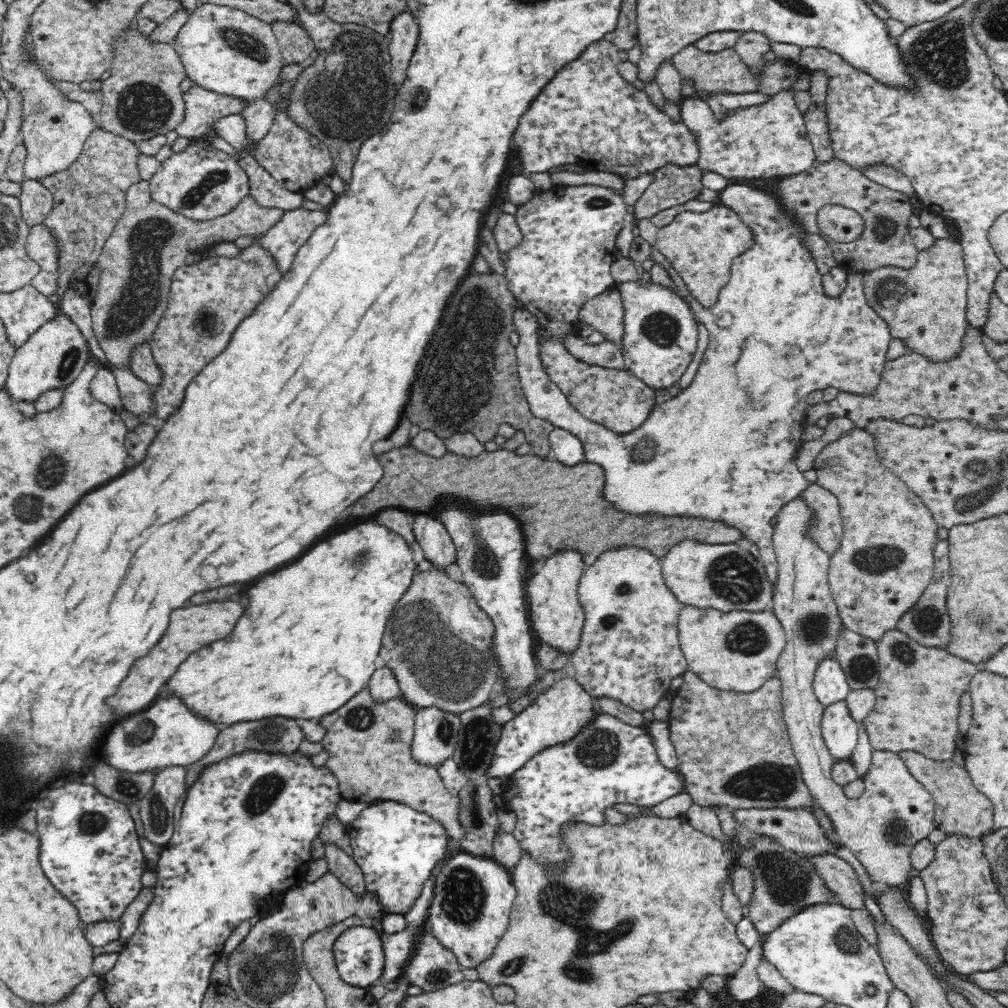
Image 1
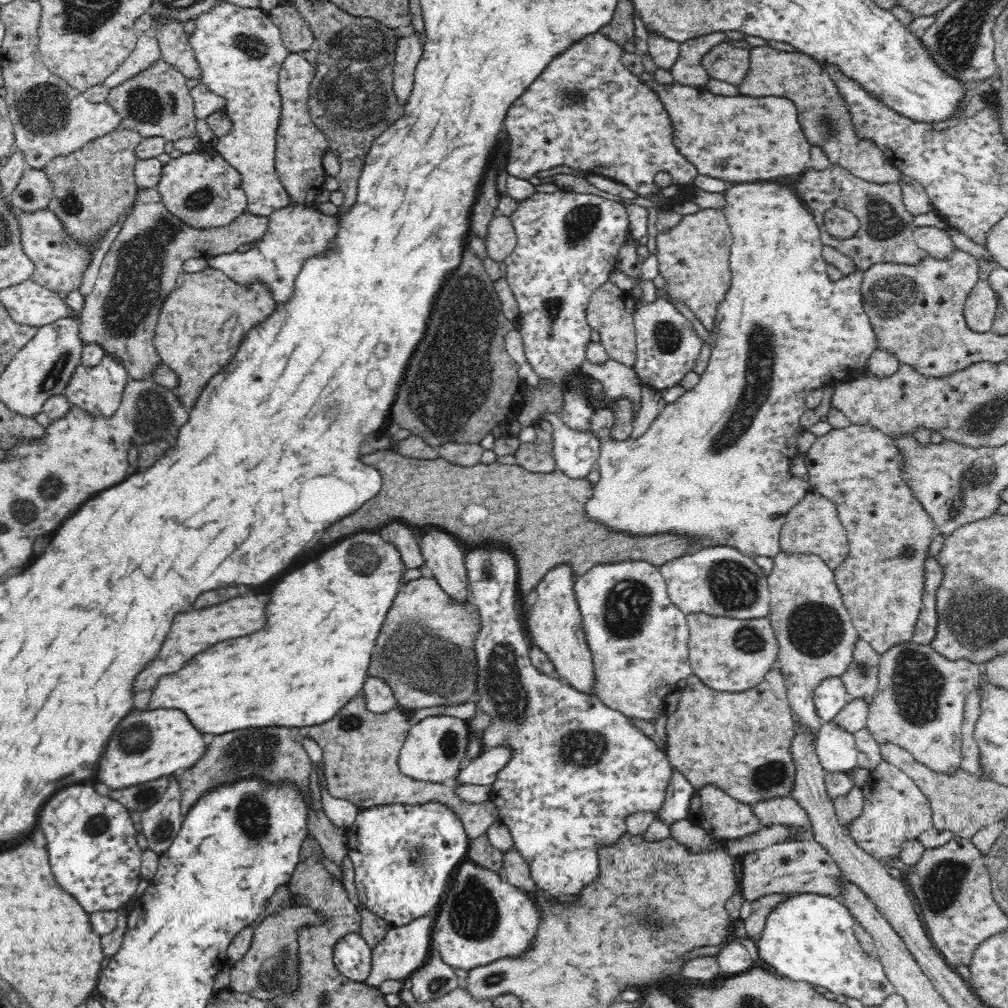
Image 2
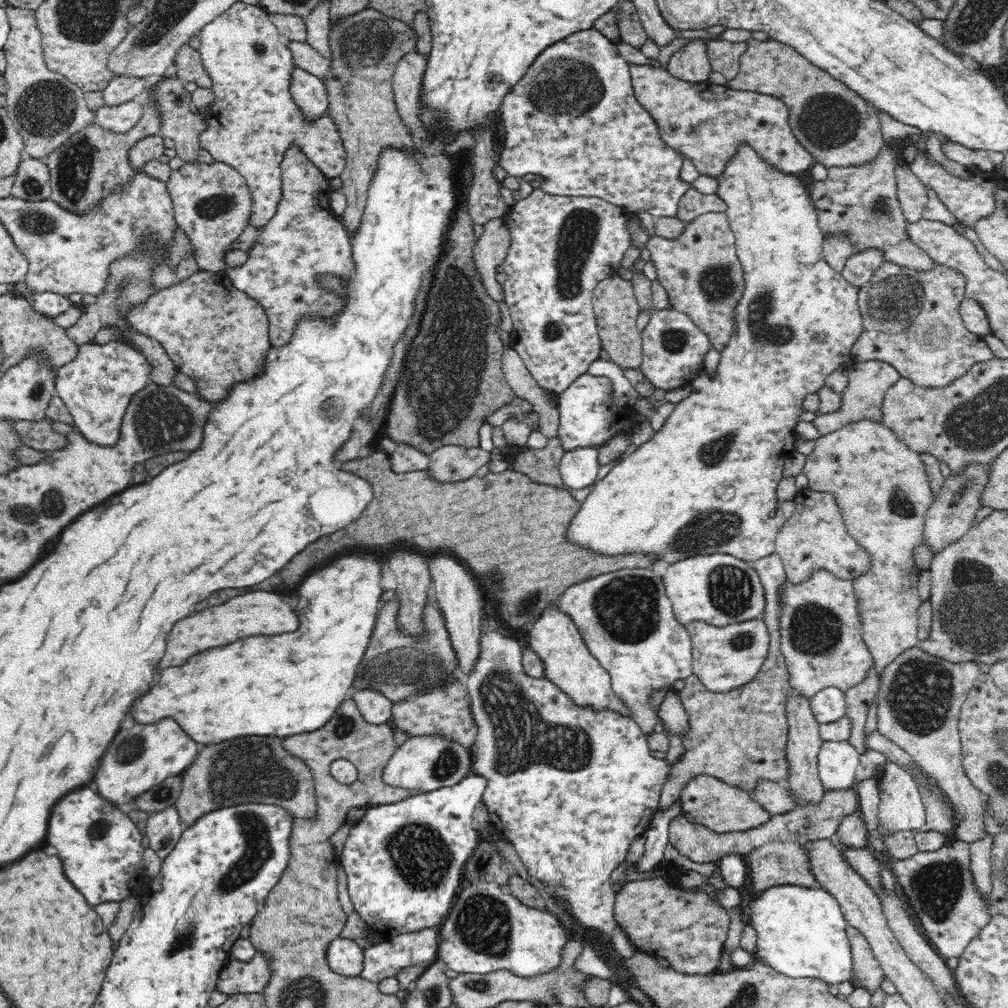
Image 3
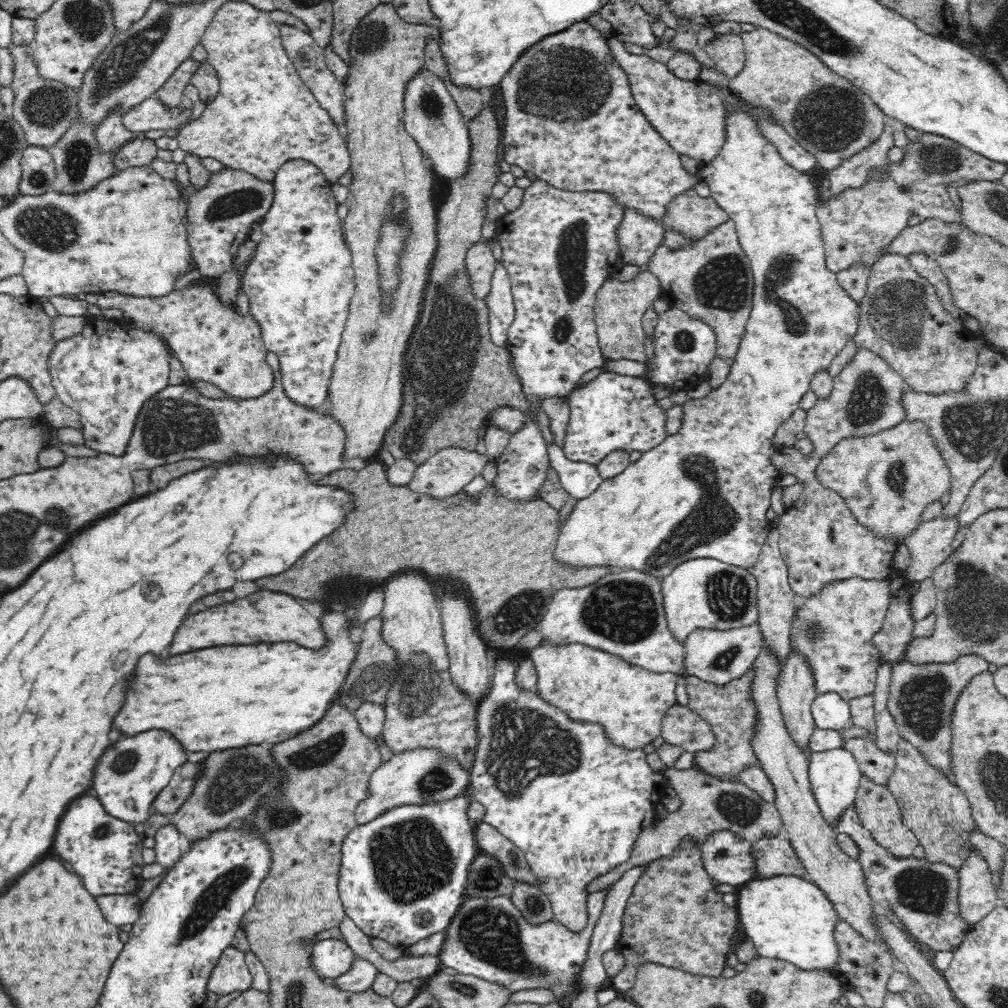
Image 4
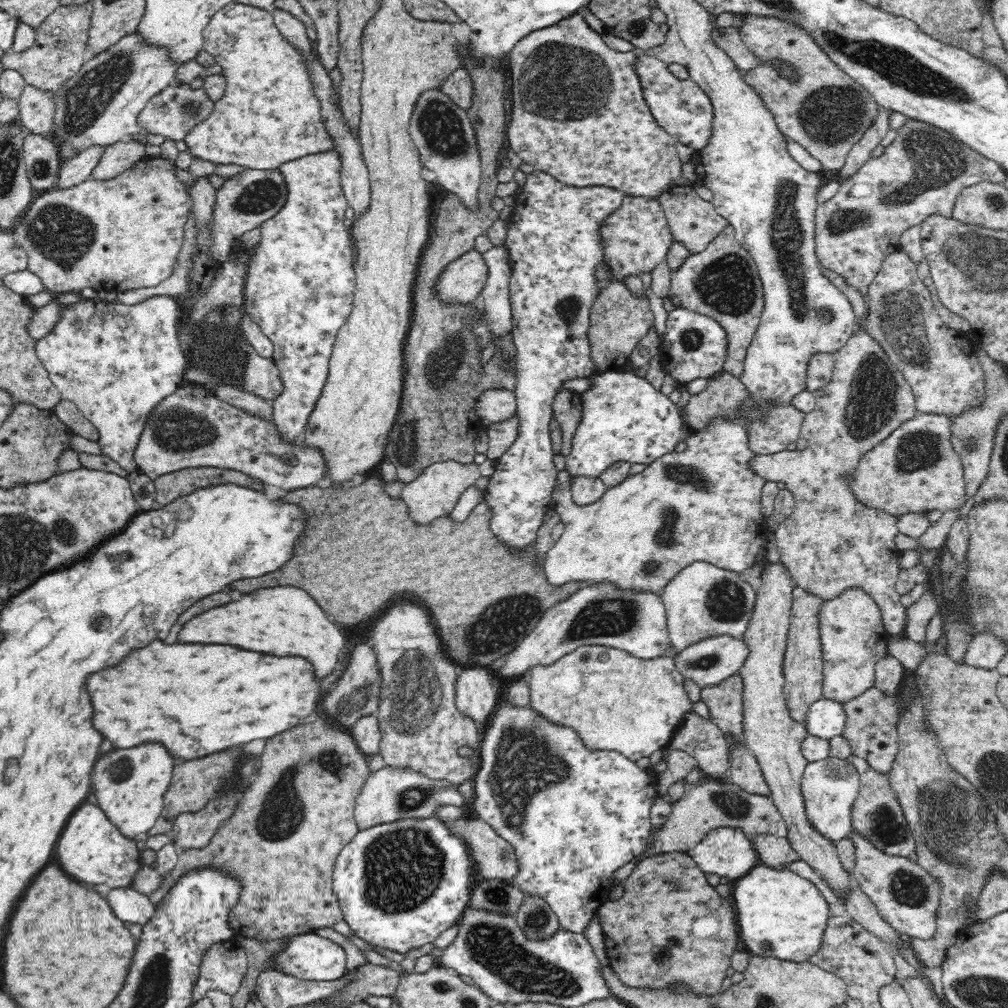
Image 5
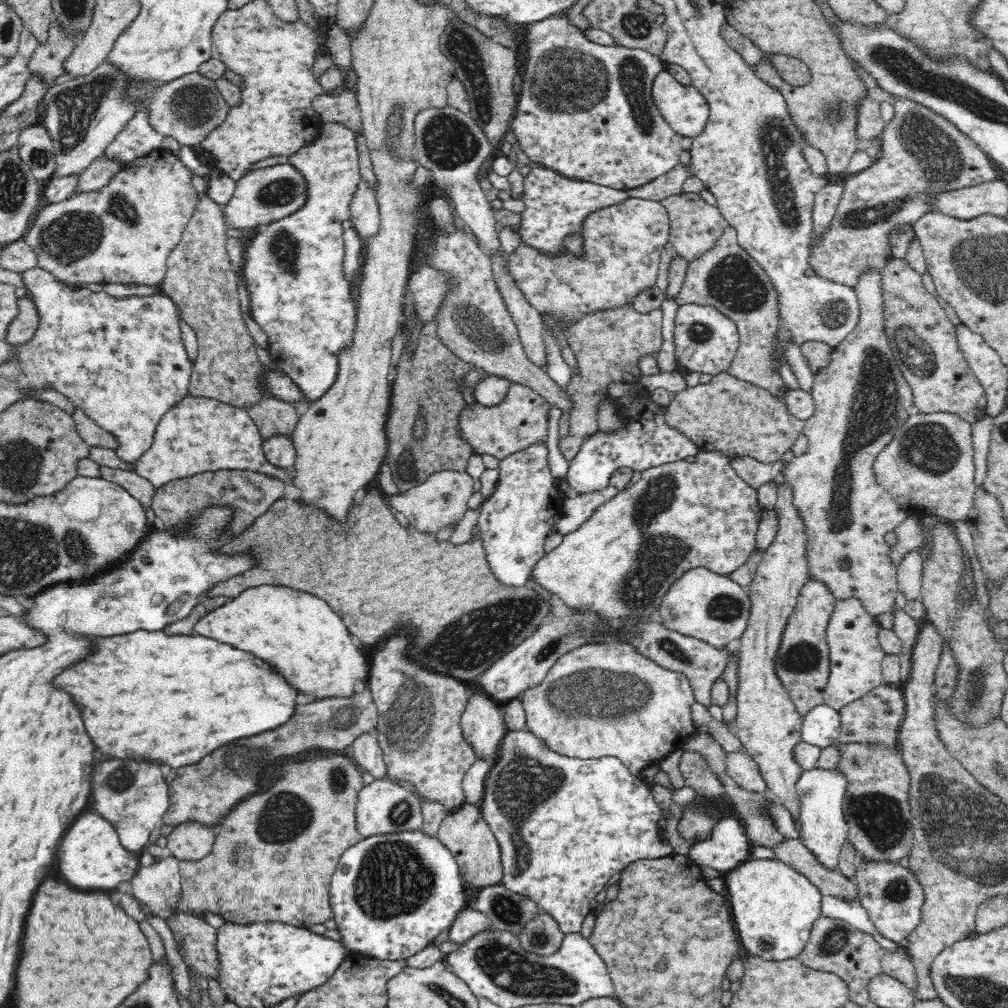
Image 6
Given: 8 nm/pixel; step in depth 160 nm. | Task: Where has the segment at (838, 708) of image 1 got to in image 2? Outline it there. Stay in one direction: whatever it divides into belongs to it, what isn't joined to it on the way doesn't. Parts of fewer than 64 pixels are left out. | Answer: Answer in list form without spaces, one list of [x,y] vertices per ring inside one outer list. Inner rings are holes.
[[[834,719],[823,721],[814,749],[825,771],[846,774],[858,767],[855,736]]]

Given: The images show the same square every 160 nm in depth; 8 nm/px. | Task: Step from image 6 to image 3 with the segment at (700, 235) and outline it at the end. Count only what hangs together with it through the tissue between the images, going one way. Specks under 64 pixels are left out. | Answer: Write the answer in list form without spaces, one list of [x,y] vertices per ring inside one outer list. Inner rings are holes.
[[[690,187],[681,197],[677,216],[688,224],[695,216],[705,212],[725,212],[726,201],[717,194],[702,194],[696,187]]]

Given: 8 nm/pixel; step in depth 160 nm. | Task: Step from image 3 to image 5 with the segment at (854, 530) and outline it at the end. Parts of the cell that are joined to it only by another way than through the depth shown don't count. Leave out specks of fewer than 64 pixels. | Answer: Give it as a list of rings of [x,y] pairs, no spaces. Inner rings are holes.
[[[918,413],[912,420],[903,422],[884,440],[877,442],[859,458],[857,465],[845,474],[847,487],[861,506],[896,519],[911,513],[956,510],[964,502],[964,479],[962,465],[950,442],[950,421],[947,415]]]

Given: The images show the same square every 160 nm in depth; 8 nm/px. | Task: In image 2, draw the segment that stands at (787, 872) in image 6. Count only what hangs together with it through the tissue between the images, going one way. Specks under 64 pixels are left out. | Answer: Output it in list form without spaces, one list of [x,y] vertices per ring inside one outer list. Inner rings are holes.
[[[794,893],[786,902],[782,902],[768,916],[768,922],[761,935],[755,940],[759,956],[775,971],[793,982],[806,982],[812,987],[820,986],[840,997],[858,1000],[864,1006],[880,1006],[888,996],[895,994],[895,987],[885,976],[882,963],[868,953],[853,931],[854,915],[839,898],[818,894]]]

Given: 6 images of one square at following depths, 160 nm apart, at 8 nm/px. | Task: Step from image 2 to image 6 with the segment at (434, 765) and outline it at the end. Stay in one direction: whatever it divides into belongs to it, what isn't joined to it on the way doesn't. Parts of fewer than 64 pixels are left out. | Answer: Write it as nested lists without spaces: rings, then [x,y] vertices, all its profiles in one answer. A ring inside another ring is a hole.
[[[374,779],[360,789],[356,806],[356,824],[363,837],[375,834],[418,830],[423,826],[421,800],[410,787],[396,780]]]

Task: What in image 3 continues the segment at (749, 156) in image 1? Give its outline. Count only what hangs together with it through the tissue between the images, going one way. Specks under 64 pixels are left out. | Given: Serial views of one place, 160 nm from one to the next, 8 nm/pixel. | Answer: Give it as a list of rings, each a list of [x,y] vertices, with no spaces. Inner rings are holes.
[[[650,63],[644,64],[644,66],[630,64],[629,71],[635,97],[644,109],[650,111],[652,117],[656,119],[662,138],[684,159],[690,160],[701,175],[722,176],[722,173],[727,169],[728,162],[737,156],[740,148],[744,145],[747,145],[762,162],[777,170],[778,173],[794,175],[796,172],[811,169],[814,158],[799,142],[799,138],[796,138],[791,127],[790,112],[780,97],[730,89],[709,81],[696,84],[682,81]]]

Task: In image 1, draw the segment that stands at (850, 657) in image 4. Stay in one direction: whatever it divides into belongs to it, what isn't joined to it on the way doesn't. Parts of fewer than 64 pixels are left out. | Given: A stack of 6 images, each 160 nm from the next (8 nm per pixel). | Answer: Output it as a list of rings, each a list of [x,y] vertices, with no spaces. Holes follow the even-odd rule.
[[[796,496],[792,502],[785,503],[774,519],[773,543],[778,558],[778,580],[773,587],[774,614],[779,618],[785,631],[786,642],[777,662],[776,675],[781,680],[783,694],[783,715],[789,732],[789,741],[799,762],[803,781],[811,792],[815,806],[831,822],[835,839],[846,845],[854,858],[858,858],[868,872],[875,885],[880,884],[888,890],[902,890],[907,898],[908,886],[912,882],[912,848],[917,842],[928,839],[935,826],[935,802],[928,788],[918,782],[906,767],[899,753],[889,750],[874,750],[871,756],[869,772],[864,775],[864,792],[859,799],[848,798],[843,786],[832,778],[835,758],[830,753],[821,731],[821,720],[825,706],[817,699],[813,689],[813,678],[816,665],[822,657],[836,654],[835,644],[840,630],[844,628],[839,617],[836,601],[830,590],[828,572],[831,556],[816,541],[813,530],[816,530],[817,515],[803,498]]]

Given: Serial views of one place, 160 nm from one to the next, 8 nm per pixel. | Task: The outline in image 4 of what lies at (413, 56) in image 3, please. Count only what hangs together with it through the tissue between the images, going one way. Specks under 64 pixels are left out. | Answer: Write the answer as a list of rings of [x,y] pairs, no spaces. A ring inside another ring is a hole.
[[[425,66],[408,80],[403,96],[403,125],[432,161],[432,170],[449,181],[465,174],[471,143],[467,123],[445,82]]]

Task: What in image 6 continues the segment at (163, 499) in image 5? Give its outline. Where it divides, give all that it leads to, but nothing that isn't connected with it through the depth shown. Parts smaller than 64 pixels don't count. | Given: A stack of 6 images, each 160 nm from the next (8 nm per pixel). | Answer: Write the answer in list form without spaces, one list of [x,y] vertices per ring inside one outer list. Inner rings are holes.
[[[217,470],[216,472],[201,472],[192,476],[177,478],[176,480],[169,480],[166,484],[155,487],[151,508],[164,527],[179,527],[184,526],[185,519],[188,519],[189,515],[197,514],[197,512],[204,510],[204,507],[209,504],[212,506],[220,506],[221,504],[228,506],[228,503],[230,503],[236,507],[235,522],[231,526],[231,534],[240,535],[246,532],[248,527],[254,524],[276,500],[283,496],[284,482],[280,482],[272,476],[264,473],[250,472],[249,470]]]

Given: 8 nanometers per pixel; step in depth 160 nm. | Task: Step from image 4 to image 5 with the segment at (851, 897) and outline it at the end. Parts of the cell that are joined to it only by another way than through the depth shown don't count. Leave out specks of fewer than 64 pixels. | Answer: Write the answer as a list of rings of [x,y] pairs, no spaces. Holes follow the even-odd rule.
[[[781,562],[772,564],[768,570],[761,572],[761,580],[756,608],[747,632],[743,635],[744,641],[750,647],[750,654],[739,672],[743,680],[744,747],[757,758],[765,781],[770,787],[769,797],[787,824],[786,837],[791,847],[799,854],[800,860],[806,862],[814,870],[814,874],[818,874],[826,882],[826,886],[840,900],[840,904],[844,905],[856,882],[853,873],[844,868],[843,862],[840,861],[836,842],[820,833],[808,818],[801,787],[808,763],[801,747],[808,735],[807,729],[804,724],[790,718],[783,695],[783,660],[791,618],[791,590],[794,584]]]

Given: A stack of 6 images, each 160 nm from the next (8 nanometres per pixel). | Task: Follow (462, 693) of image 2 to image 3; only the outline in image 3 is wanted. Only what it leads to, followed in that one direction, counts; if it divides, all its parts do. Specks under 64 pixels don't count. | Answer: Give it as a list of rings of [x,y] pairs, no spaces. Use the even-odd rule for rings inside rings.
[[[394,598],[381,606],[372,640],[363,661],[356,672],[353,690],[363,688],[380,689],[393,703],[414,698],[420,692],[440,688],[454,680],[458,670],[458,657],[442,609],[432,598],[425,598],[421,610],[421,630],[416,635],[405,634],[399,625],[399,612],[403,602]]]

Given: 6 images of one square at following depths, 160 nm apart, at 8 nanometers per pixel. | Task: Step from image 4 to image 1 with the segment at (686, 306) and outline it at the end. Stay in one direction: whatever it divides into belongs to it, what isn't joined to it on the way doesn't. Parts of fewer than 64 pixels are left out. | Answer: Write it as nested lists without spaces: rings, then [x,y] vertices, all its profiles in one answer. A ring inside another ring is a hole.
[[[718,205],[705,212],[683,211],[678,213],[672,222],[659,227],[657,242],[654,245],[666,256],[670,266],[676,270],[680,278],[685,282],[690,295],[694,297],[706,309],[714,306],[725,284],[729,281],[732,264],[736,258],[747,253],[756,244],[755,231],[744,222],[736,211],[723,205]]]

